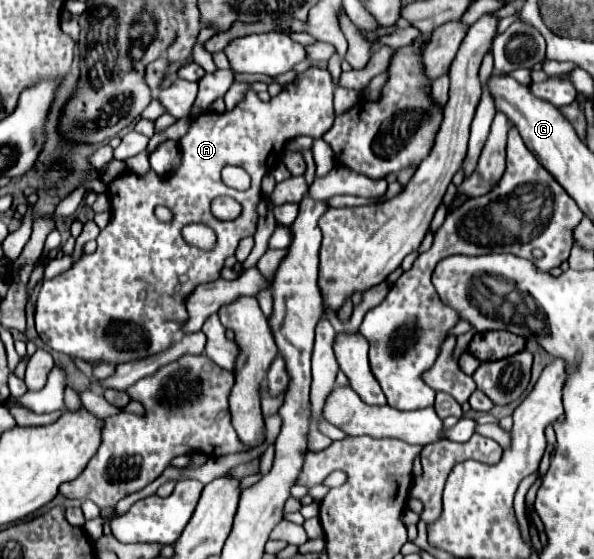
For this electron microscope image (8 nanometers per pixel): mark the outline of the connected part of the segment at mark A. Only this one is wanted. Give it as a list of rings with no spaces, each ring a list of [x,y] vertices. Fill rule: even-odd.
[[[311,66],[305,72],[297,74],[295,80],[291,84],[285,84],[283,90],[269,102],[261,102],[257,94],[249,90],[245,100],[233,112],[225,112],[225,114],[207,112],[207,114],[197,116],[191,122],[189,132],[179,140],[183,158],[181,158],[181,168],[173,176],[159,178],[151,170],[147,176],[137,176],[129,172],[125,176],[115,178],[107,186],[113,218],[107,224],[107,228],[101,230],[97,238],[97,250],[89,256],[79,258],[69,270],[55,276],[53,280],[41,282],[41,292],[37,298],[37,312],[35,312],[35,326],[37,326],[37,334],[43,340],[43,344],[71,358],[81,358],[87,362],[101,360],[101,362],[115,364],[115,366],[167,350],[177,338],[185,322],[185,316],[187,316],[185,306],[183,306],[185,296],[193,292],[195,286],[217,280],[225,258],[233,256],[237,250],[237,244],[243,238],[253,236],[253,232],[257,230],[257,220],[259,220],[257,204],[263,200],[261,180],[263,180],[263,174],[267,174],[271,166],[275,164],[277,154],[281,156],[285,144],[293,136],[321,138],[333,126],[333,120],[335,120],[333,92],[335,92],[335,82],[329,70],[323,70],[317,66]],[[227,164],[243,166],[249,172],[251,176],[249,190],[237,192],[223,184],[221,170]],[[223,194],[235,198],[243,206],[243,212],[239,218],[225,222],[225,220],[217,220],[211,214],[209,210],[211,200]],[[159,204],[171,208],[171,212],[175,214],[169,224],[163,224],[155,218],[153,210]],[[191,222],[203,222],[215,228],[217,246],[213,250],[199,250],[195,246],[189,246],[183,240],[181,228]]]

